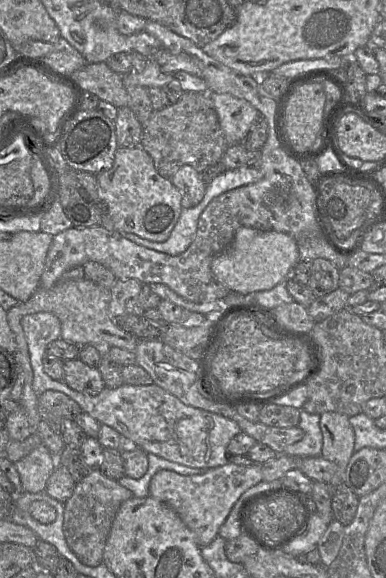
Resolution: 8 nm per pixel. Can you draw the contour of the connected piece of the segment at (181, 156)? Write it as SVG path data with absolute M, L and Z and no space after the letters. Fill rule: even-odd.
M183 92L176 103L152 110L142 126L140 146L152 158L157 172L166 179L170 179L183 165L202 172L218 163L229 146L208 92Z

